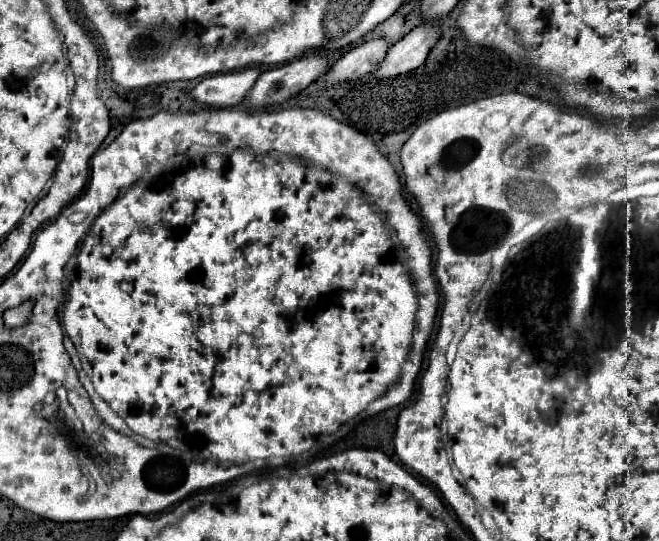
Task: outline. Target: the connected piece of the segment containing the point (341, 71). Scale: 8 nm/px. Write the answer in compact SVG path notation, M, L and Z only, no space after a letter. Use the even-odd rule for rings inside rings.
M383 37L365 41L357 47L351 47L329 71L329 85L337 83L337 81L351 81L357 79L365 73L371 73L375 69L379 69L387 57L391 43Z

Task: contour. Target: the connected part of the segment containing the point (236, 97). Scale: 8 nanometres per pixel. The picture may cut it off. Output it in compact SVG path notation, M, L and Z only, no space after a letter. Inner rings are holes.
M247 67L241 71L221 73L203 79L193 91L193 99L213 105L213 107L233 107L239 105L251 91L253 83L261 75L259 67Z

